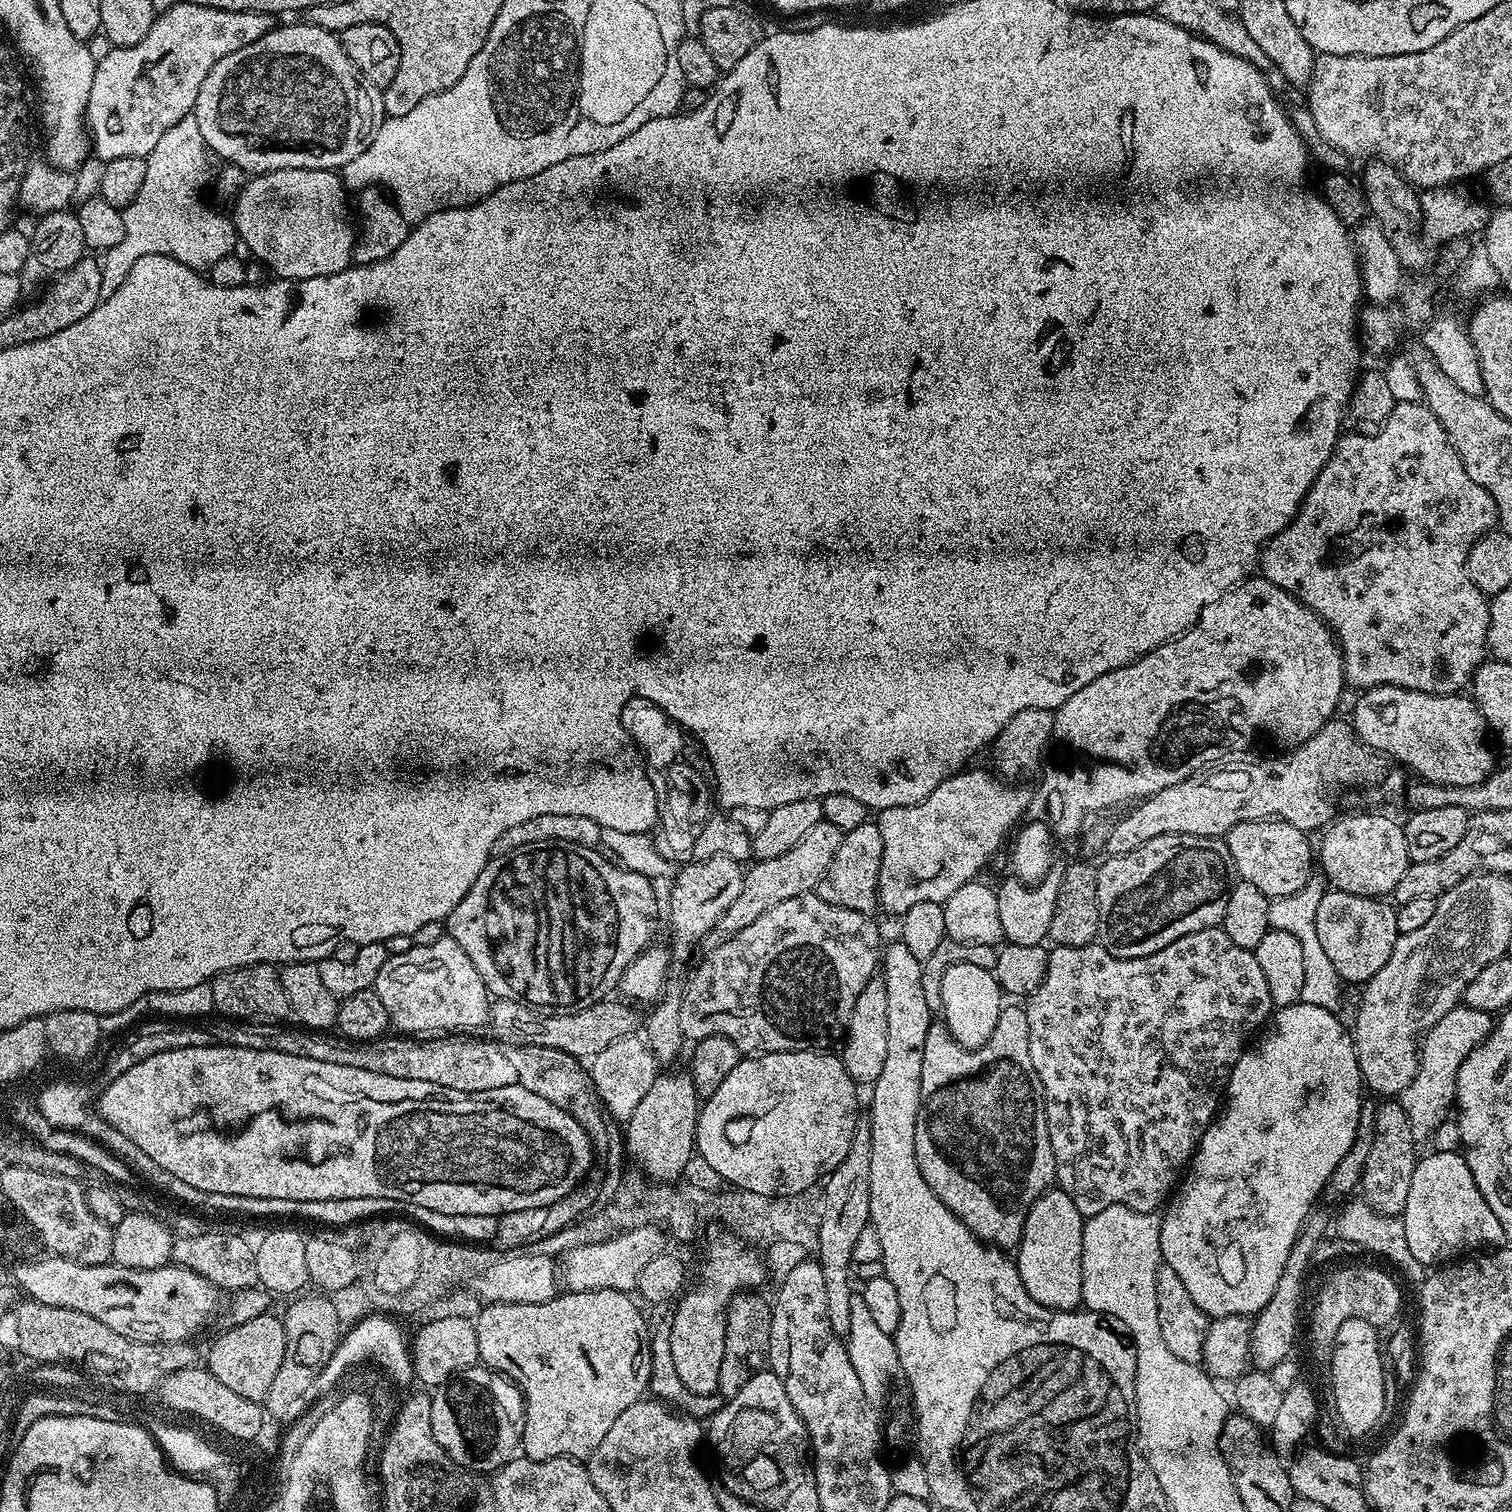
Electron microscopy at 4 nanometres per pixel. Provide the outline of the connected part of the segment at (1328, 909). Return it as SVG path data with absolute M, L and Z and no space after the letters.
M1335 890L1325 891L1322 902L1318 902L1316 925L1318 926L1318 942L1322 942L1322 950L1334 965L1341 981L1357 986L1368 983L1390 958L1397 938L1396 908L1384 898L1359 896L1349 892Z

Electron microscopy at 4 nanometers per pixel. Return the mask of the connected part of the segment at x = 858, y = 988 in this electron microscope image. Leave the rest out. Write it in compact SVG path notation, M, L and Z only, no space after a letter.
M815 891L802 894L798 898L786 898L786 902L778 902L778 906L766 910L762 918L754 918L750 926L738 930L733 936L721 939L720 945L697 966L688 980L688 988L682 992L682 1030L689 1041L695 1042L711 1036L725 1036L738 1046L742 1054L763 1054L765 1052L806 1052L824 1050L831 1040L843 1041L848 1030L848 1019L854 1008L858 994L862 992L868 980L877 975L878 965L882 960L882 943L880 932L872 921L871 915L854 910L846 910L826 902Z

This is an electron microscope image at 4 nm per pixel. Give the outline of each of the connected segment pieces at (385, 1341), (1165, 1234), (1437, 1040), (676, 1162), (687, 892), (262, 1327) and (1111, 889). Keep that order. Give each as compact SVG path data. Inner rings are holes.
M369 1314L355 1325L349 1327L335 1348L330 1362L318 1376L316 1392L319 1395L338 1391L355 1390L358 1387L356 1370L359 1363L365 1369L364 1385L369 1387L376 1381L394 1384L404 1382L413 1375L410 1342L397 1319L386 1314ZM352 1380L352 1382L350 1382Z
M1299 1002L1275 1009L1266 1028L1268 1036L1261 1035L1255 1043L1245 1048L1243 1054L1238 1058L1228 1079L1226 1103L1216 1119L1202 1134L1200 1145L1192 1153L1192 1159L1183 1173L1170 1203L1163 1209L1160 1217L1160 1255L1163 1263L1174 1270L1175 1274L1178 1274L1182 1286L1186 1288L1186 1293L1209 1318L1217 1316L1251 1317L1253 1314L1261 1312L1266 1306L1266 1302L1270 1302L1270 1298L1278 1286L1278 1278L1282 1278L1282 1266L1286 1266L1286 1258L1290 1258L1290 1250L1294 1246L1296 1237L1299 1236L1305 1220L1313 1211L1312 1203L1318 1198L1321 1199L1328 1179L1334 1174L1338 1162L1346 1156L1355 1140L1362 1103L1360 1067L1352 1033L1346 1024L1344 1028L1343 1022L1336 1015L1337 1013L1333 1009Z
M1459 1004L1424 1034L1421 1039L1419 1068L1414 1080L1398 1097L1400 1105L1410 1118L1417 1141L1427 1141L1437 1125L1449 1117L1455 1103L1458 1070L1473 1049L1492 1032L1493 1027L1494 1018L1491 1013Z
M664 1070L657 1075L654 1086L650 1086L650 1091L646 1093L645 1097L642 1098L642 1102L638 1102L638 1106L634 1109L634 1114L630 1114L630 1118L626 1121L626 1127L623 1129L624 1136L624 1146L627 1148L627 1159L631 1161L637 1169L645 1177L653 1176L656 1179L656 1182L672 1182L670 1180L674 1179L675 1176L679 1177L683 1173L686 1162L694 1155L694 1149L696 1147L696 1120L700 1116L700 1109L702 1107L702 1101L699 1096L696 1094L694 1088L694 1082L692 1081L691 1071L684 1070L684 1072L668 1072L672 1070Z
M725 856L689 859L688 865L676 876L672 889L668 892L668 924L672 927L672 944L670 956L673 961L684 964L692 956L692 947L707 932L715 929L717 922L726 914L730 902L738 898L742 890L745 869L741 861Z
M272 1315L250 1318L250 1322L242 1322L233 1328L225 1327L224 1333L213 1342L206 1361L208 1371L222 1382L222 1386L234 1390L234 1394L242 1394L242 1398L257 1402L267 1398L270 1382L274 1382L278 1375L278 1366L282 1366L282 1358L286 1354L284 1321L279 1315Z
M1158 834L1150 842L1142 842L1138 850L1108 856L1104 865L1096 868L1098 886L1098 943L1118 958L1142 958L1154 954L1186 934L1215 928L1226 914L1228 894L1234 883L1236 867L1223 839L1194 834Z

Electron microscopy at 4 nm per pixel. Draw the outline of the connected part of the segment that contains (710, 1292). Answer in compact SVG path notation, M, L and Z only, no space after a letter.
M732 1234L712 1236L704 1248L704 1261L700 1264L700 1281L689 1287L687 1292L675 1305L676 1313L671 1313L670 1347L674 1356L675 1369L681 1379L682 1386L696 1395L713 1395L721 1387L720 1367L726 1350L726 1322L728 1321L728 1305L732 1303L733 1296L741 1290L756 1290L766 1277L766 1260L760 1256L755 1247L749 1246L743 1240Z

